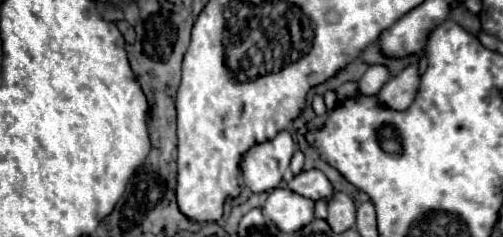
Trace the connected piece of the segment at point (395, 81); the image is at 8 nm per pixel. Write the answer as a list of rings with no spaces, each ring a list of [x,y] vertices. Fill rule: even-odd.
[[[409,64],[401,74],[391,78],[379,92],[377,100],[389,110],[407,110],[419,88],[419,66]]]

